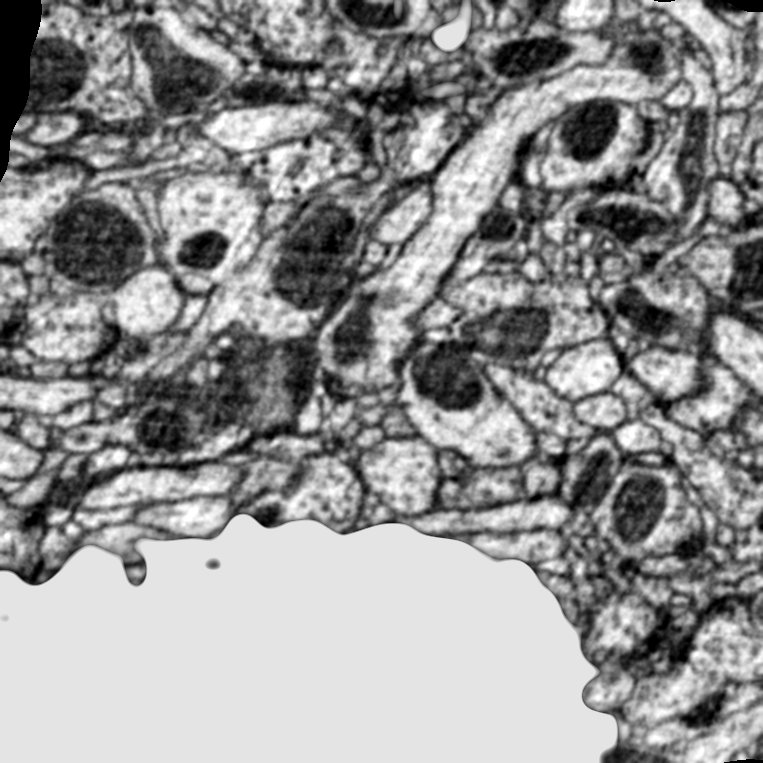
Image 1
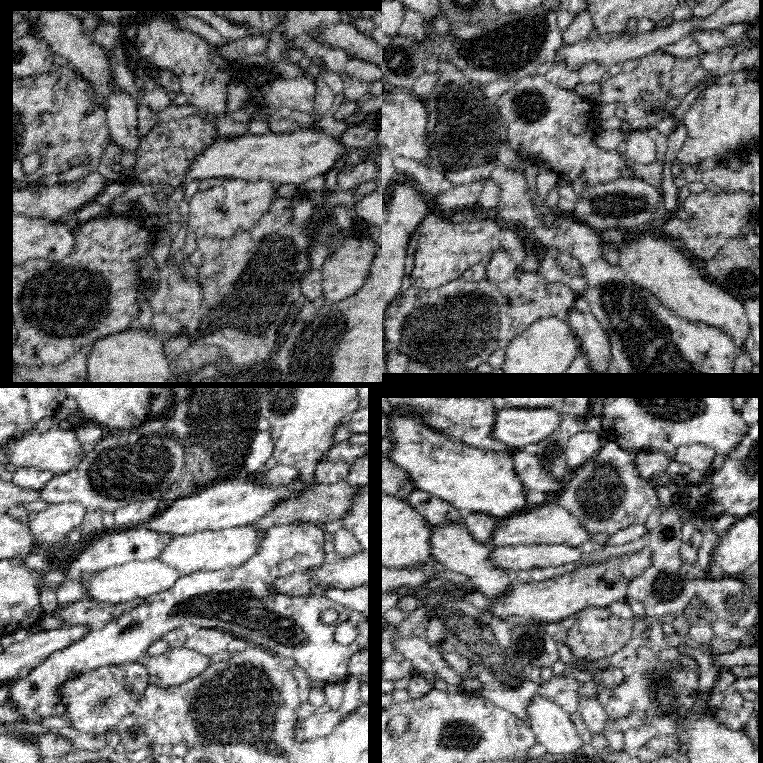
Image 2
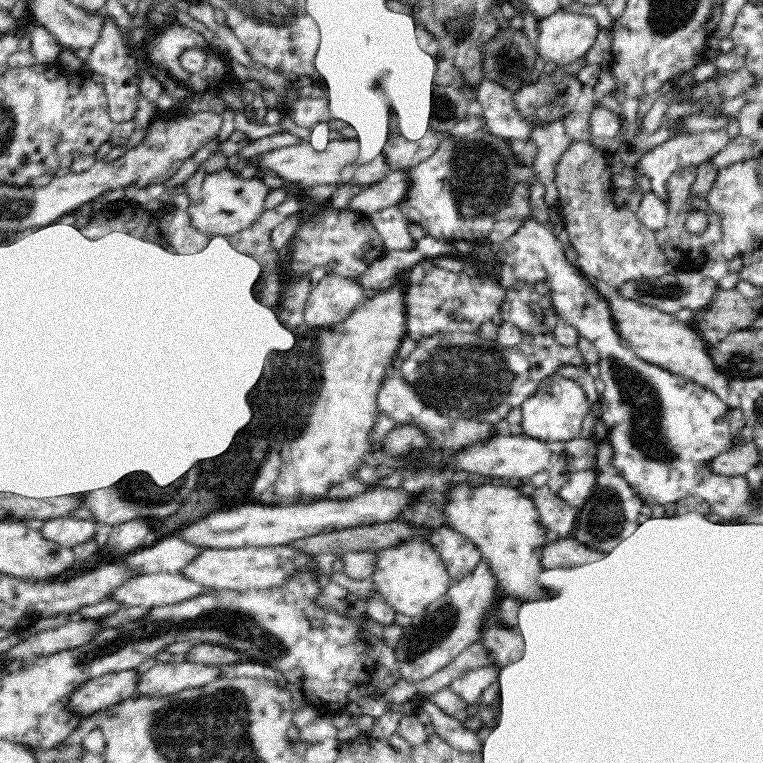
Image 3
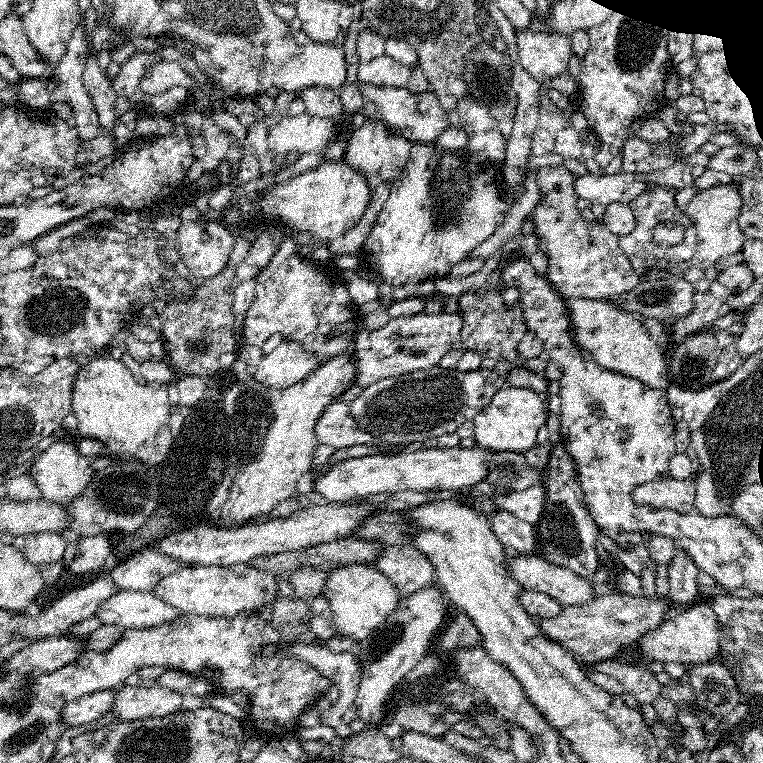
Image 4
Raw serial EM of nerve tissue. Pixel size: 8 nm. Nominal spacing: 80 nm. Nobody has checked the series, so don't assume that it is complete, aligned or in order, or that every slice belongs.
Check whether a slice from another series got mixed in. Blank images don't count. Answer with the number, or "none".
none

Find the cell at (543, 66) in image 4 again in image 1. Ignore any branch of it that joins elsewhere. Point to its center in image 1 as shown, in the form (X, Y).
(589, 7)

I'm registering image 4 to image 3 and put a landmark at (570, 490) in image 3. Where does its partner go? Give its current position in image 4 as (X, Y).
(522, 502)

